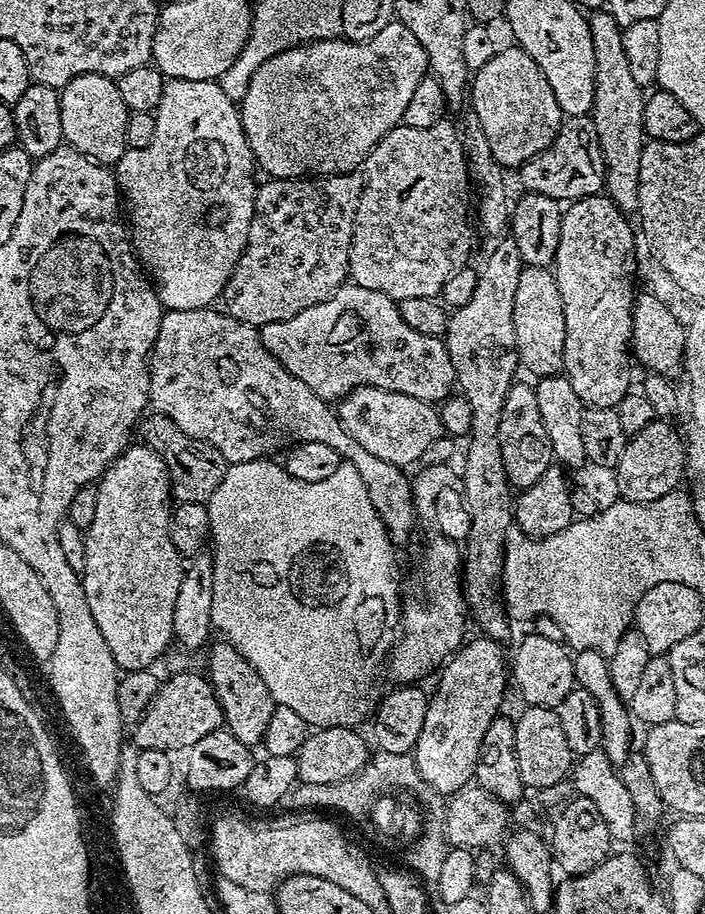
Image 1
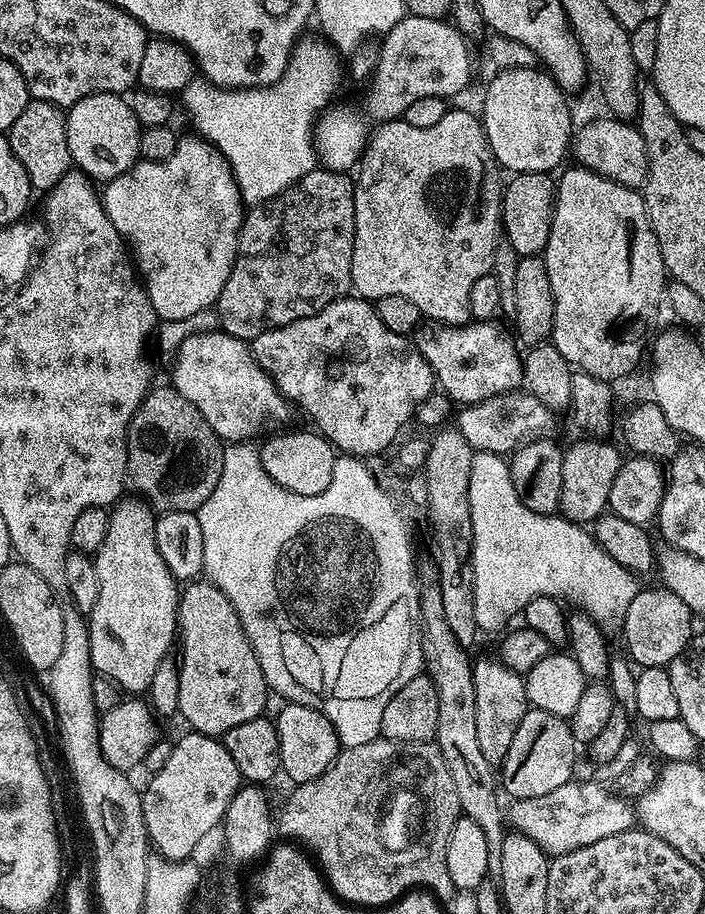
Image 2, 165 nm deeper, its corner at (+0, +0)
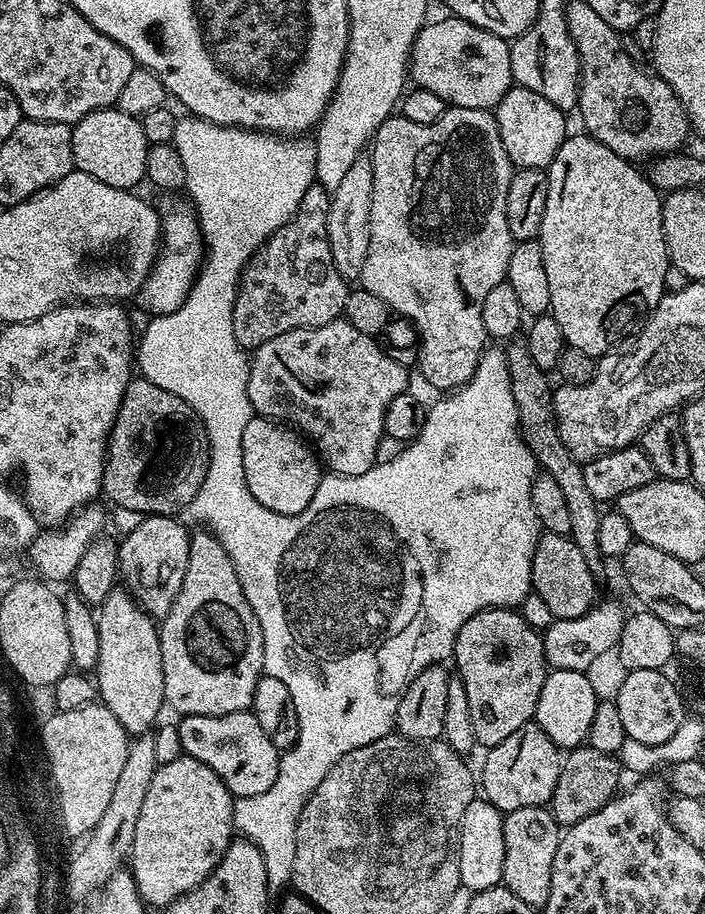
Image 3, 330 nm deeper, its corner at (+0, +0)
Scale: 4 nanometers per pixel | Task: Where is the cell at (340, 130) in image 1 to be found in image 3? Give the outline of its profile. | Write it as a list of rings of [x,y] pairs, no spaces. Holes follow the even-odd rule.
[[[447,19],[425,23],[412,43],[411,83],[438,94],[448,106],[495,109],[514,84],[509,41],[465,20]]]

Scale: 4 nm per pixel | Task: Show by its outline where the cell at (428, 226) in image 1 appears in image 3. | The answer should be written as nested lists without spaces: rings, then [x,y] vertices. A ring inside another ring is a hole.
[[[455,106],[445,107],[442,118],[438,118],[429,124],[419,124],[418,122],[410,122],[410,118],[399,114],[389,116],[386,122],[382,122],[382,126],[372,137],[370,141],[370,159],[372,161],[372,169],[374,170],[374,194],[370,198],[370,242],[366,250],[365,261],[362,262],[362,270],[360,271],[359,283],[366,289],[370,290],[370,294],[378,294],[378,298],[382,298],[382,302],[388,304],[389,309],[393,313],[396,312],[406,319],[412,320],[412,324],[416,327],[416,332],[420,335],[420,344],[418,340],[418,364],[420,360],[420,372],[424,375],[424,380],[432,388],[444,388],[440,390],[455,390],[464,387],[466,381],[472,377],[474,370],[480,364],[480,358],[486,351],[486,333],[482,326],[482,301],[486,299],[486,294],[490,294],[490,290],[494,290],[494,286],[505,283],[508,274],[508,263],[510,262],[510,254],[512,253],[512,245],[514,243],[510,234],[510,226],[506,226],[506,194],[510,190],[510,178],[514,171],[512,159],[506,154],[506,146],[502,146],[502,134],[498,130],[498,122],[495,115],[487,108],[457,108]]]

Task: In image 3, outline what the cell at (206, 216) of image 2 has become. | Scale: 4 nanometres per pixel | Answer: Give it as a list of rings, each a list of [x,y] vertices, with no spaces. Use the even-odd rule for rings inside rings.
[[[191,207],[172,208],[168,213],[165,211],[160,222],[160,235],[162,239],[156,260],[138,293],[139,303],[151,317],[170,314],[186,302],[192,283],[196,281],[196,273],[200,271],[205,250],[200,221]]]

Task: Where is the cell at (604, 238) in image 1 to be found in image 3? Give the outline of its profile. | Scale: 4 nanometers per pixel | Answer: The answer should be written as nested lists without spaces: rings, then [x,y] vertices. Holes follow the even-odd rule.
[[[579,134],[580,136],[569,135],[562,142],[558,154],[548,165],[548,193],[546,194],[546,214],[542,214],[542,226],[538,237],[542,246],[542,262],[546,262],[546,279],[550,281],[550,314],[558,322],[562,330],[562,338],[565,345],[574,350],[582,350],[582,354],[590,354],[594,357],[601,357],[615,349],[616,344],[624,336],[624,331],[636,320],[636,311],[639,308],[647,309],[655,306],[666,291],[663,286],[665,273],[670,265],[668,259],[668,247],[664,241],[664,231],[662,230],[662,196],[652,185],[651,179],[639,172],[635,163],[624,160],[614,150],[602,146],[592,136]]]

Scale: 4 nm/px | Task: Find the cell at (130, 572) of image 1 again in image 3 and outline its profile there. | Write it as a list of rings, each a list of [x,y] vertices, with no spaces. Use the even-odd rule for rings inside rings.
[[[113,590],[103,604],[99,605],[98,662],[94,669],[94,679],[99,699],[112,711],[114,718],[118,718],[120,725],[128,731],[129,737],[135,738],[143,732],[153,731],[154,725],[161,719],[160,707],[163,709],[166,704],[160,634],[157,621],[132,599],[131,592],[127,590]]]

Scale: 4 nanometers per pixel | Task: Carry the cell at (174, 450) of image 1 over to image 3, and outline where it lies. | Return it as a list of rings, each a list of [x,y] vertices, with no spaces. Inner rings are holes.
[[[134,378],[126,386],[122,394],[122,406],[116,415],[116,421],[112,427],[112,433],[108,435],[108,454],[104,458],[104,487],[103,495],[109,496],[120,508],[125,508],[128,512],[140,512],[136,514],[147,514],[149,516],[171,516],[180,514],[188,507],[188,503],[198,494],[202,486],[202,478],[206,478],[206,470],[210,462],[210,442],[206,434],[206,426],[198,418],[198,414],[182,398],[170,394],[170,390],[162,390],[162,386],[154,386],[154,382],[143,378]]]

